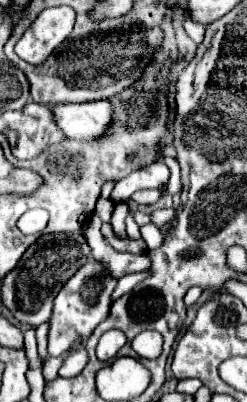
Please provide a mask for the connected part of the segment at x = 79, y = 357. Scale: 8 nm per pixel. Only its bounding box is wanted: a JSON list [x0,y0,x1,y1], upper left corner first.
[60,348,88,378]

